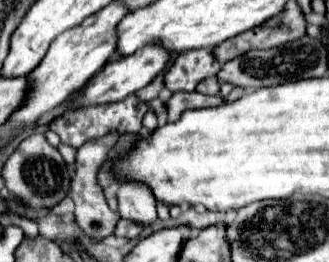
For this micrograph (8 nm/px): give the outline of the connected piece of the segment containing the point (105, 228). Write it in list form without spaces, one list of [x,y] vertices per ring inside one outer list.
[[[108,134],[104,138],[98,138],[98,140],[92,140],[92,142],[86,142],[78,154],[76,154],[76,174],[72,178],[72,184],[70,184],[70,198],[74,200],[74,220],[76,224],[80,226],[80,230],[92,240],[92,242],[100,242],[104,240],[106,236],[114,234],[114,228],[120,220],[120,214],[118,212],[112,212],[106,204],[106,198],[104,198],[104,192],[98,184],[98,170],[102,168],[102,164],[108,160],[108,154],[112,148],[120,148],[120,152],[124,152],[124,144],[120,142],[120,136],[118,134]]]

